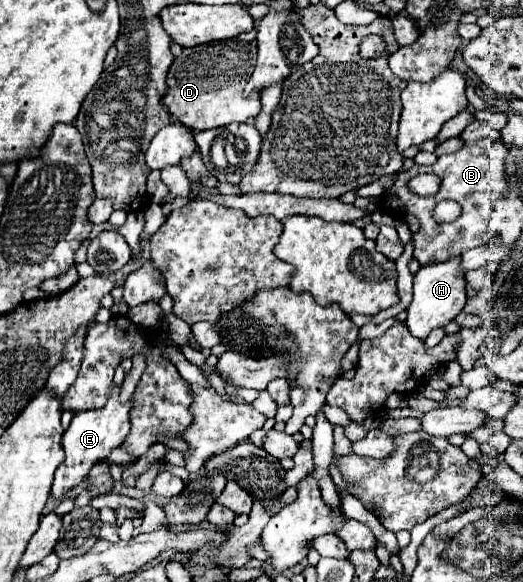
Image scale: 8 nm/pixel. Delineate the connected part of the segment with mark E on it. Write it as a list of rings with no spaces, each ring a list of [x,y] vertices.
[[[111,384],[111,390],[107,394],[107,404],[97,410],[87,410],[81,414],[75,414],[71,420],[71,426],[63,434],[63,450],[65,450],[65,460],[59,464],[55,472],[55,482],[53,482],[53,494],[55,498],[61,498],[69,488],[77,486],[93,468],[93,464],[101,458],[105,458],[113,448],[117,448],[123,438],[129,434],[131,420],[129,412],[133,408],[133,400],[121,402],[119,400],[121,386]]]

